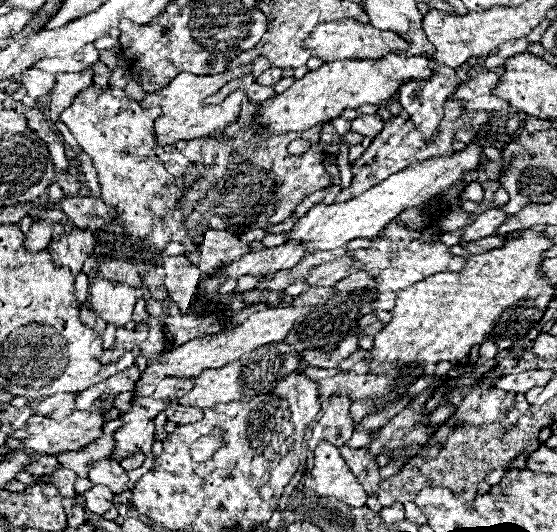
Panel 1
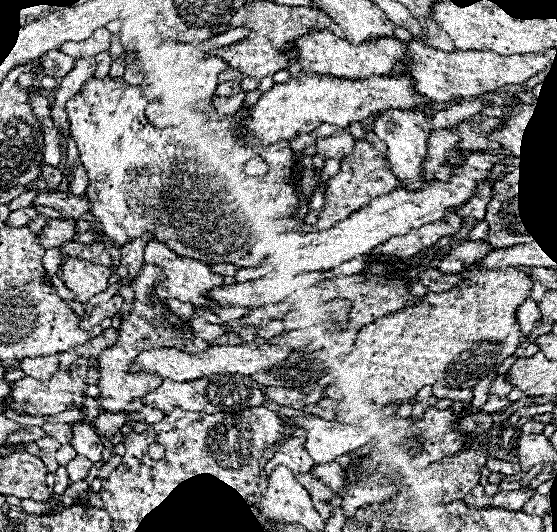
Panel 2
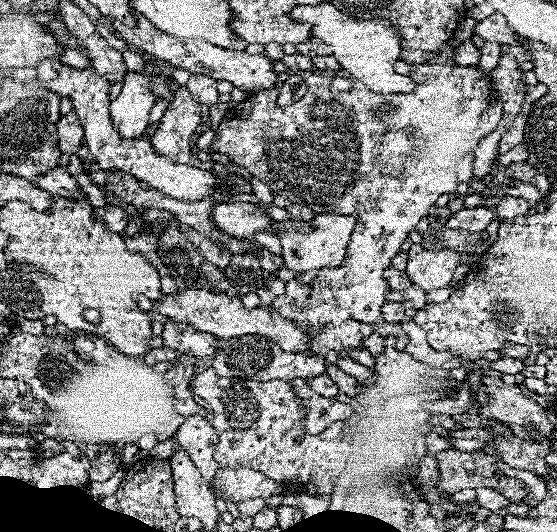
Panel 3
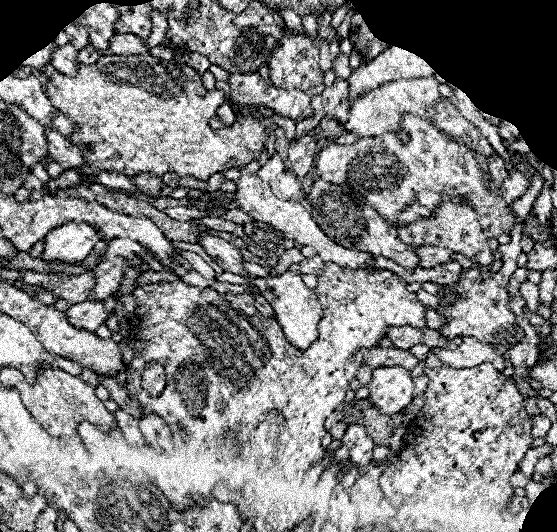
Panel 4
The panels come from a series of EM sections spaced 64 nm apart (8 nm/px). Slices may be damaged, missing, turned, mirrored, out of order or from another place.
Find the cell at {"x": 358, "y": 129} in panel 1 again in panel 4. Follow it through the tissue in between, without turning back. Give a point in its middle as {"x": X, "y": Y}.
{"x": 90, "y": 313}

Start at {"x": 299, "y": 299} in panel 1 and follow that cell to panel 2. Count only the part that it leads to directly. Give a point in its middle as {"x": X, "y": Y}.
{"x": 295, "y": 341}

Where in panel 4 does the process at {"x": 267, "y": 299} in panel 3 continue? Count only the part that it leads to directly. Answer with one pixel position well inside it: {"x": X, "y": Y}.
{"x": 312, "y": 265}

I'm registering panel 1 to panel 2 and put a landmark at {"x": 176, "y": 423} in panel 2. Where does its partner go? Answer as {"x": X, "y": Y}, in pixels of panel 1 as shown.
{"x": 218, "y": 418}

